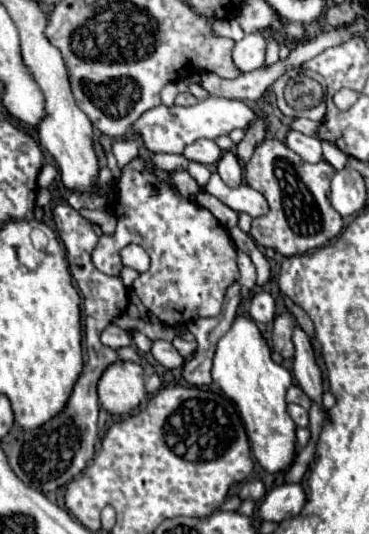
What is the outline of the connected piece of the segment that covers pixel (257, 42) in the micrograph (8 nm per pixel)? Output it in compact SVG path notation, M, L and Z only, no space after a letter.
M247 34L233 48L233 64L239 72L251 72L265 64L265 36Z

